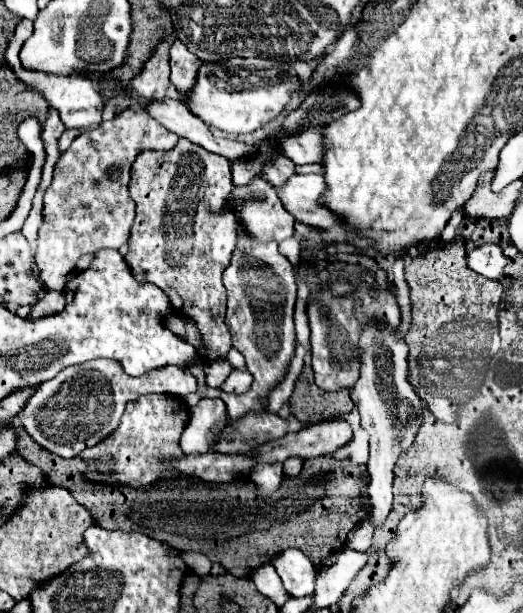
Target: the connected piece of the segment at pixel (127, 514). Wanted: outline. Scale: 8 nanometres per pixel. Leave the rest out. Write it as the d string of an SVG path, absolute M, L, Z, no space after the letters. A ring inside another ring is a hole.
M17 428L19 432L19 444L17 444L17 454L21 454L25 460L37 464L47 472L47 482L51 486L63 486L71 490L75 500L89 508L93 518L97 518L97 524L109 530L127 530L127 532L141 532L149 538L161 540L171 544L177 550L183 552L201 552L209 556L211 562L219 562L229 574L241 576L241 578L251 578L253 570L267 564L287 548L297 548L301 550L315 566L321 564L323 556L335 554L341 550L341 544L345 544L347 534L365 518L365 510L361 506L361 488L369 484L369 474L363 464L355 464L351 458L311 458L305 460L303 466L311 466L305 474L299 474L295 478L285 476L283 484L273 496L267 498L257 498L257 486L247 478L243 480L233 480L227 484L213 484L205 482L199 478L163 478L147 488L141 490L131 490L127 486L95 486L83 478L85 472L85 462L81 458L71 458L63 460L45 448L39 448L39 444L33 442L27 430Z

